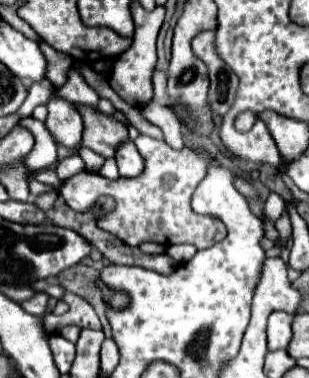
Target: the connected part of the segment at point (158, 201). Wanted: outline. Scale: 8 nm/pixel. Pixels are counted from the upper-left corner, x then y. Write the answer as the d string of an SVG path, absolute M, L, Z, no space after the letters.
M138 136L134 144L146 162L144 174L140 178L108 180L100 174L82 170L64 180L60 188L60 196L64 198L64 202L76 212L86 212L92 208L98 196L112 196L116 200L116 210L108 214L108 228L104 230L108 230L110 234L114 234L122 242L128 242L128 246L134 248L138 248L144 242L158 242L162 246L188 242L200 250L224 240L224 222L220 222L220 218L196 214L190 206L192 194L206 174L204 156L196 154L190 148L174 150L164 140L154 140L150 136Z

